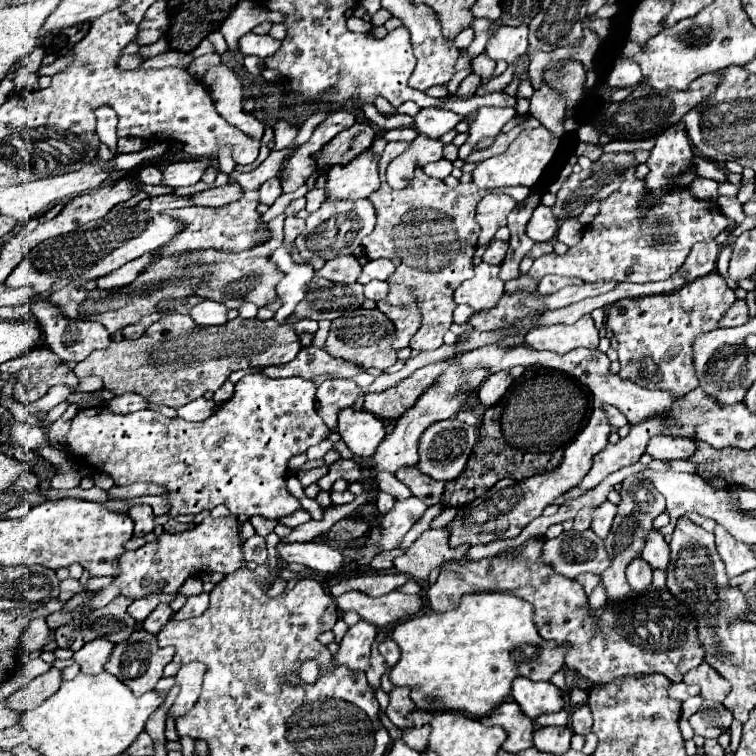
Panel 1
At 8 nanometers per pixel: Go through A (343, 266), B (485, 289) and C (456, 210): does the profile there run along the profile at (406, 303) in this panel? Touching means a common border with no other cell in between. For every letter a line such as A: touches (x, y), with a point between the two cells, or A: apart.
A: apart
B: apart
C: touches (416, 306)

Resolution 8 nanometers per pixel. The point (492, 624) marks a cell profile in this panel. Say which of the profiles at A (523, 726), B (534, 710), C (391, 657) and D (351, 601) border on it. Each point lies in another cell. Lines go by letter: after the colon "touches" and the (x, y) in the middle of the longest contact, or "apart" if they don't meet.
A: touches (494, 709)
B: touches (526, 678)
C: touches (399, 649)
D: touches (407, 618)

